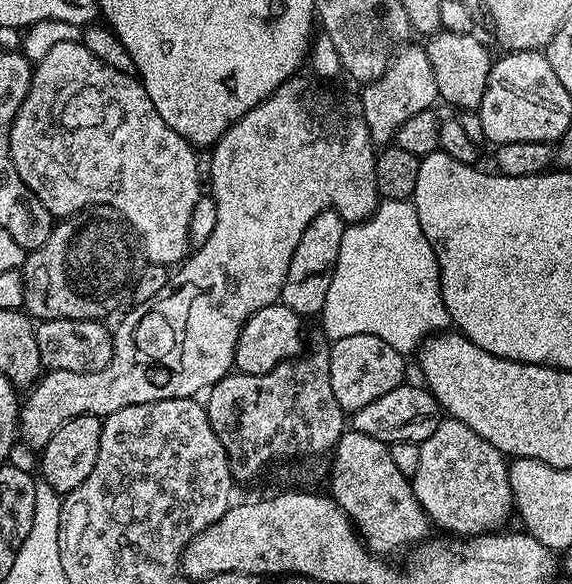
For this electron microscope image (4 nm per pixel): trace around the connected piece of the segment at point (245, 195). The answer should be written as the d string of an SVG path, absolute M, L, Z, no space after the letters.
M295 76L289 78L284 84L280 84L280 88L276 88L276 92L272 92L263 102L256 104L256 108L252 108L252 112L240 116L240 120L236 120L224 132L222 139L214 143L211 153L212 174L208 183L208 193L216 204L216 228L212 231L212 236L208 236L208 240L204 240L204 244L197 247L171 273L169 284L160 288L160 292L156 292L156 296L152 296L152 300L144 300L131 305L121 315L122 323L118 327L114 326L112 330L114 352L108 366L102 371L91 374L51 370L43 373L33 389L29 391L30 399L27 402L25 399L20 406L18 425L21 441L23 443L26 441L34 452L41 451L42 447L48 444L48 440L54 435L56 428L60 428L60 424L64 424L76 416L85 414L105 416L112 412L120 412L120 408L132 404L148 404L169 398L192 398L209 391L210 387L215 386L224 375L234 370L234 353L244 324L252 315L260 312L260 308L268 308L273 302L281 299L284 276L288 276L288 264L292 264L292 256L296 252L296 244L300 244L300 236L304 236L304 228L308 228L308 224L312 224L312 220L325 210L335 210L348 224L365 222L366 219L372 217L380 201L376 188L376 164L374 163L376 144L371 141L368 124L364 120L362 99L355 95L353 98L350 94L333 94L332 91L325 90L324 87L317 86L316 83L309 82L308 79L302 77Z

